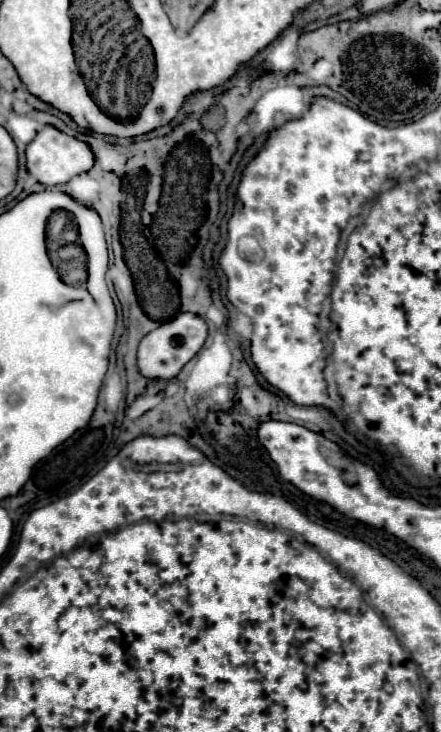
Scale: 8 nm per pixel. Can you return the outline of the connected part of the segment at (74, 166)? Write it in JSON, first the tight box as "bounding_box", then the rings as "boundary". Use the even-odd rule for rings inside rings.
{"bounding_box":[25,125,93,187],"boundary":[[[47,125],[43,127],[37,137],[27,145],[25,149],[25,159],[27,159],[27,171],[29,175],[33,175],[39,183],[53,187],[53,185],[61,185],[67,183],[69,179],[73,179],[79,173],[85,173],[93,167],[93,153],[89,149],[87,143],[77,141],[75,137],[61,133],[59,129]]]}

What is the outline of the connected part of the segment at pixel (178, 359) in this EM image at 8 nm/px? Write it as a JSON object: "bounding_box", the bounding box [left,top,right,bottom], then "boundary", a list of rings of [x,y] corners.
{"bounding_box":[137,313,207,379],"boundary":[[[193,313],[177,315],[173,321],[161,325],[159,329],[143,337],[139,345],[139,353],[137,353],[141,375],[151,377],[151,379],[173,379],[181,371],[181,367],[191,357],[195,357],[195,353],[201,349],[205,339],[207,339],[207,325],[201,317]]]}

